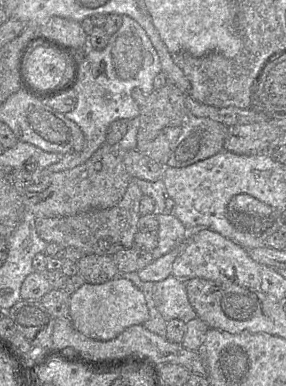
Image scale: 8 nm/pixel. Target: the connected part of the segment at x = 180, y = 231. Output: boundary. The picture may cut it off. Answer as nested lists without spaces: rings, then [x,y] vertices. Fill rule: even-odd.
[[[172,213],[156,215],[158,244],[151,252],[152,261],[183,245],[188,239],[188,228]]]

